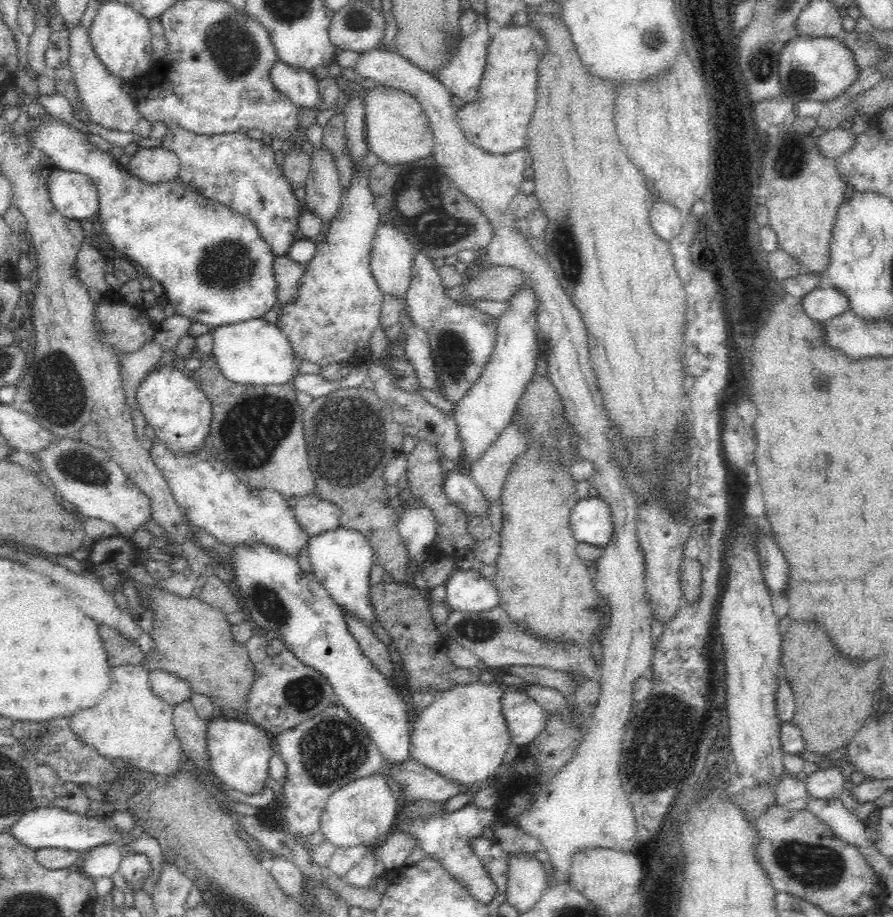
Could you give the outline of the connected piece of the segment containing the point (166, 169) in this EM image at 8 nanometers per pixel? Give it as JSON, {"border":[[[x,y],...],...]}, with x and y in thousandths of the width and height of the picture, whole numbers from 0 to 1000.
{"border":[[[181,160],[156,161],[142,172],[142,188],[166,201],[193,198],[200,194],[199,171]]]}

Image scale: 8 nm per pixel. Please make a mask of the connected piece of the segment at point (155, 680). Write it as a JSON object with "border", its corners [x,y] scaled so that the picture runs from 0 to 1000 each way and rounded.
{"border":[[[183,731],[167,732],[167,747],[175,759],[191,769],[211,763],[217,756],[208,742]]]}

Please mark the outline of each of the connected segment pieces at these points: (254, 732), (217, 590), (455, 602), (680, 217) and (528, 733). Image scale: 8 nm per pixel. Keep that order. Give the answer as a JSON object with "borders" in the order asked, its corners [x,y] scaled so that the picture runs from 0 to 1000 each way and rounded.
{"borders":[[[[240,778],[232,783],[231,790],[231,812],[236,842],[256,860],[264,860],[273,866],[289,866],[297,857],[300,846],[300,835],[306,818],[303,812],[306,807],[300,805],[299,797],[279,787],[278,784],[258,784],[251,783],[247,778]]],[[[232,626],[224,638],[223,653],[231,659],[245,663],[258,683],[275,676],[275,670],[269,664],[267,652],[260,649],[260,644],[255,642],[253,636],[246,634],[242,627]]],[[[530,621],[510,622],[497,639],[497,656],[505,666],[542,667],[558,662],[558,644],[552,634],[543,632]]],[[[736,218],[727,229],[726,239],[730,252],[744,263],[756,261],[764,251],[768,237],[744,218]]],[[[562,755],[560,775],[572,809],[581,815],[596,810],[611,790],[609,773],[587,755]]]]}

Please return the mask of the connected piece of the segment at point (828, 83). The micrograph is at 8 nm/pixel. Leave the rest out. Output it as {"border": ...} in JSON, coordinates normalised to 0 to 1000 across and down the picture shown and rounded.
{"border":[[[895,36],[885,41],[872,57],[871,89],[877,105],[895,109],[932,110],[945,105],[945,98],[962,84],[954,56],[933,40],[916,40]]]}

